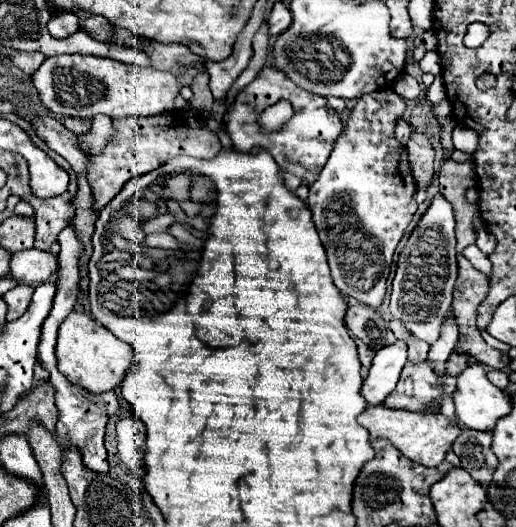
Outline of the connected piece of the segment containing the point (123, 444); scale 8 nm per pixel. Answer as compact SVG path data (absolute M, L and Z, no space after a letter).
M121 416L117 422L117 450L119 458L133 470L139 472L143 466L143 444L145 444L145 424L139 416Z

